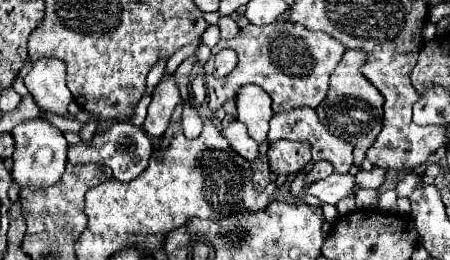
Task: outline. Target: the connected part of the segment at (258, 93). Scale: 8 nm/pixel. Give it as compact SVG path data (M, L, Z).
M251 84L243 86L237 96L237 112L239 112L237 120L247 126L249 136L259 144L265 142L269 130L269 118L273 116L269 94L259 86Z

